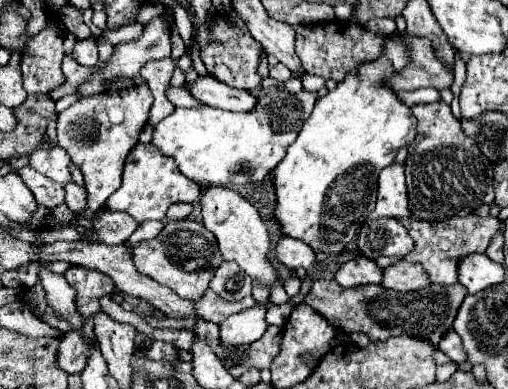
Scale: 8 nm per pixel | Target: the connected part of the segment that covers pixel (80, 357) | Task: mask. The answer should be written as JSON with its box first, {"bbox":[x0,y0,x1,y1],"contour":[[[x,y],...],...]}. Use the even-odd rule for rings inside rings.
{"bbox":[59,317,97,373],"contour":[[[93,317],[85,319],[79,331],[67,331],[59,343],[59,367],[67,373],[81,373],[89,361],[89,355],[95,351],[97,337],[95,337],[95,323]]]}

